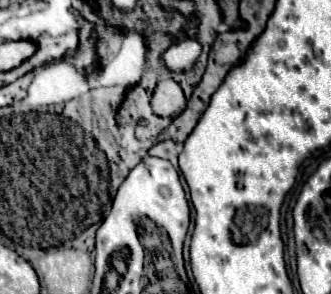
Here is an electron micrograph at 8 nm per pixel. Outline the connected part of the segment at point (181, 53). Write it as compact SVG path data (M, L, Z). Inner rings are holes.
M185 37L185 39L179 39L165 55L163 55L163 61L167 63L167 67L171 71L187 71L191 69L191 65L197 61L201 53L201 45L197 39L191 39L191 37Z

